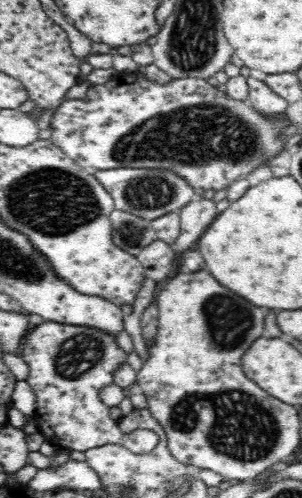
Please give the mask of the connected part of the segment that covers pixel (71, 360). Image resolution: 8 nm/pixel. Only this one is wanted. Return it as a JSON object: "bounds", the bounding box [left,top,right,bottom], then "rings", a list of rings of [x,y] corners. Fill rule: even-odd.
{"bounds":[19,321,161,454],"rings":[[[45,321],[40,326],[32,326],[19,348],[19,355],[29,365],[30,372],[26,381],[37,399],[37,410],[33,417],[38,431],[54,446],[70,451],[79,450],[79,452],[106,444],[121,444],[135,454],[145,454],[155,450],[161,440],[157,432],[138,429],[124,434],[119,428],[118,421],[109,415],[109,407],[99,397],[102,388],[114,382],[114,373],[127,363],[128,355],[117,345],[113,335],[91,327]]]}

